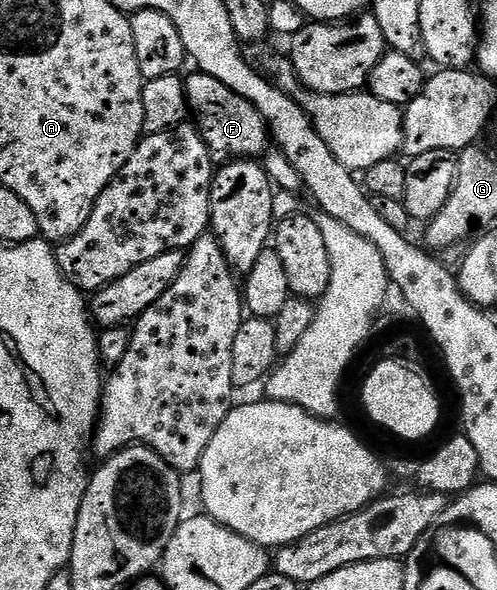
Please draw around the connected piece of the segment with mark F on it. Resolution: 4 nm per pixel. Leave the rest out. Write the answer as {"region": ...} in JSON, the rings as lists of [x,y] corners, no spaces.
{"region":[[[195,70],[193,74],[187,74],[184,79],[186,106],[215,164],[229,163],[232,159],[258,159],[265,156],[271,150],[272,140],[270,127],[264,121],[260,109],[256,109],[252,101],[240,97],[240,93],[232,93],[224,81],[216,81],[216,77],[208,77],[200,70]]]}

